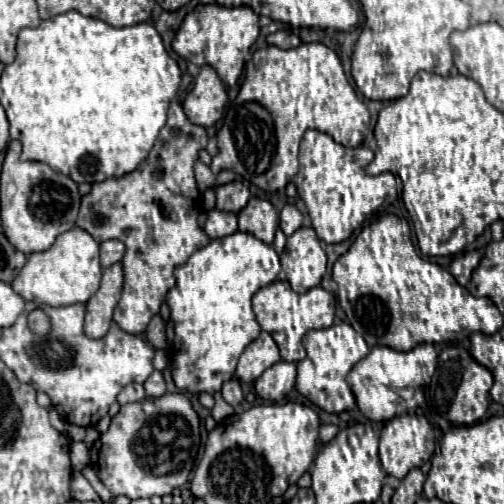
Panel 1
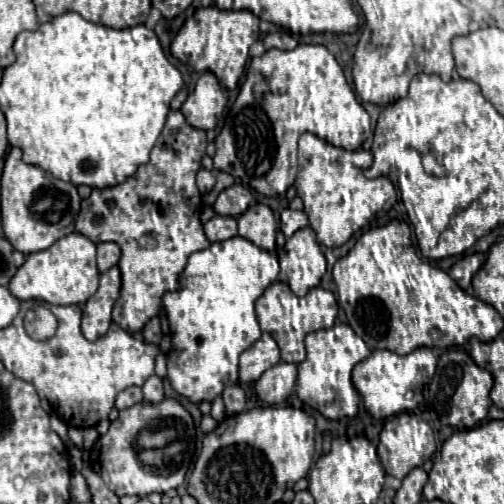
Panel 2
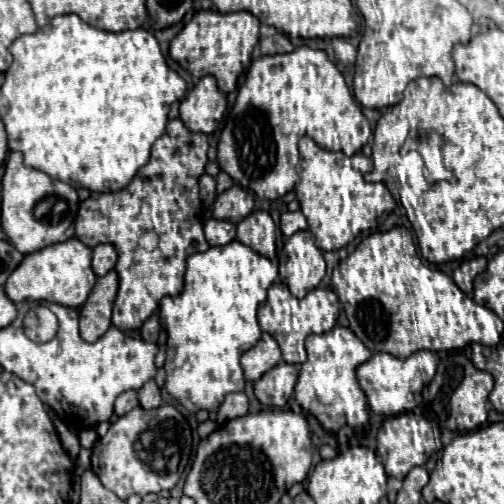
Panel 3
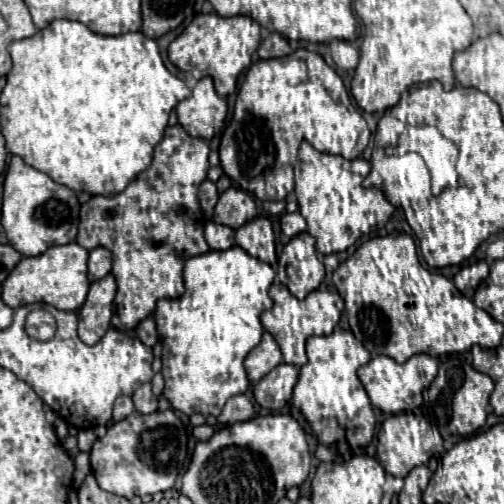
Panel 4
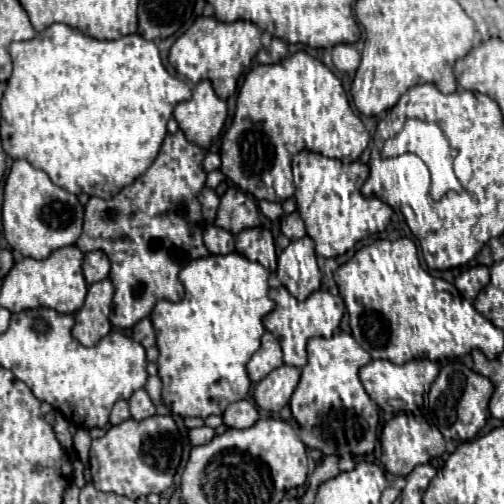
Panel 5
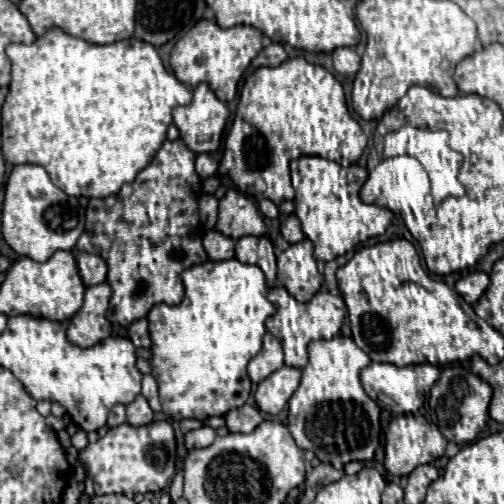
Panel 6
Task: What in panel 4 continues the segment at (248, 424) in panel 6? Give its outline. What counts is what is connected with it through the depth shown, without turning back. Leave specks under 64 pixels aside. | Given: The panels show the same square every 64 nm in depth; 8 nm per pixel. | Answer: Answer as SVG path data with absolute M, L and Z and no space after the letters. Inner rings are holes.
M238 394L238 396L232 396L226 402L226 406L222 408L222 412L218 416L218 424L220 426L234 424L234 422L240 422L240 420L250 420L252 416L254 416L252 402L244 394Z

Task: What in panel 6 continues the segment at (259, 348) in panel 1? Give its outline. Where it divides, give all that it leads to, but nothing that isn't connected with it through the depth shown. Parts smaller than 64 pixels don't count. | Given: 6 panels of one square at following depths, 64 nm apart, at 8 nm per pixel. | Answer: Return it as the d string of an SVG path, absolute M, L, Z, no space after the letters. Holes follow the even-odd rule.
M266 332L262 350L248 364L248 376L254 384L258 384L260 380L264 380L266 376L270 376L274 370L278 370L282 366L284 366L282 346L270 332Z

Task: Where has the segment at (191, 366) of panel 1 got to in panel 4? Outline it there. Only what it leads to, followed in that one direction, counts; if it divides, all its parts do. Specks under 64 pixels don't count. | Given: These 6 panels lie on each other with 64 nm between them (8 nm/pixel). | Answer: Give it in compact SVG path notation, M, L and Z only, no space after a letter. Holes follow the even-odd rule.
M232 246L228 250L210 250L206 254L192 256L186 260L186 292L174 300L160 300L154 312L156 326L162 336L162 374L166 380L164 396L170 400L172 408L182 410L188 416L194 412L200 412L204 416L218 416L230 396L246 392L248 378L244 370L244 358L252 348L256 348L264 332L260 324L260 314L272 306L268 288L274 276L276 272L270 264L252 258L240 246Z

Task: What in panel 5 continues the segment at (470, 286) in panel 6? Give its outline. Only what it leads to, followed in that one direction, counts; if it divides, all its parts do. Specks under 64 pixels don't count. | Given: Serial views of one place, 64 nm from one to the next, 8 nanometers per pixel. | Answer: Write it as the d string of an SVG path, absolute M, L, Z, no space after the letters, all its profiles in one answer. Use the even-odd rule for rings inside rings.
M472 266L466 268L458 278L456 278L456 288L458 292L466 298L466 300L474 300L480 292L480 288L484 288L484 284L488 284L490 280L490 268L488 266Z

